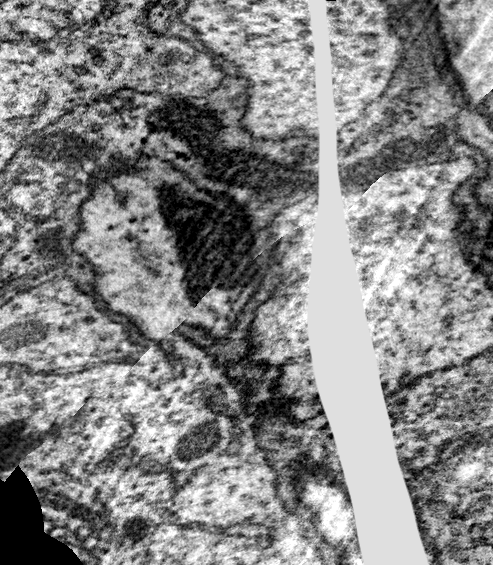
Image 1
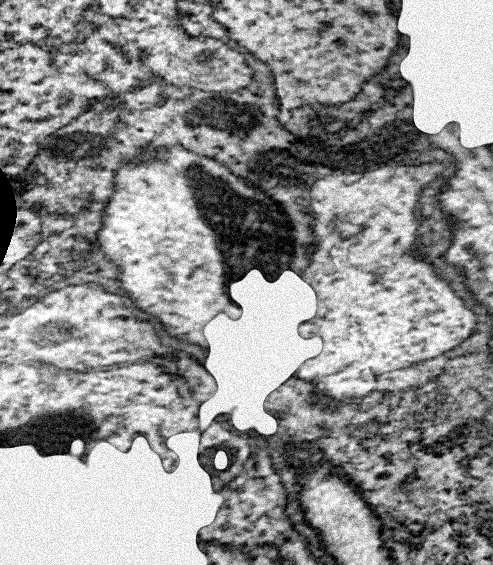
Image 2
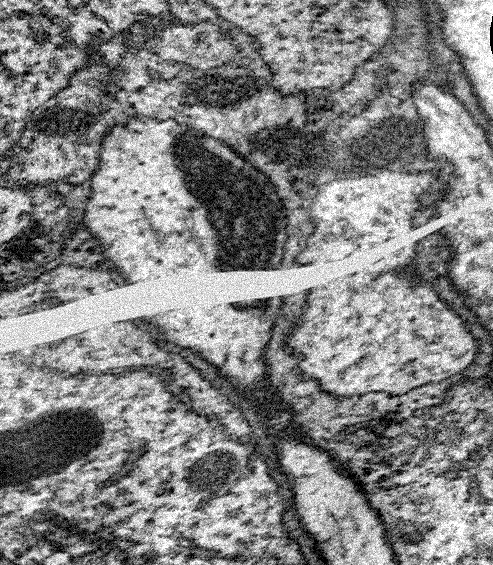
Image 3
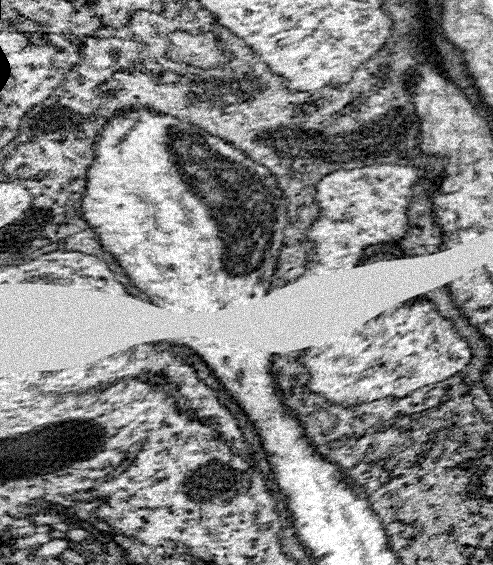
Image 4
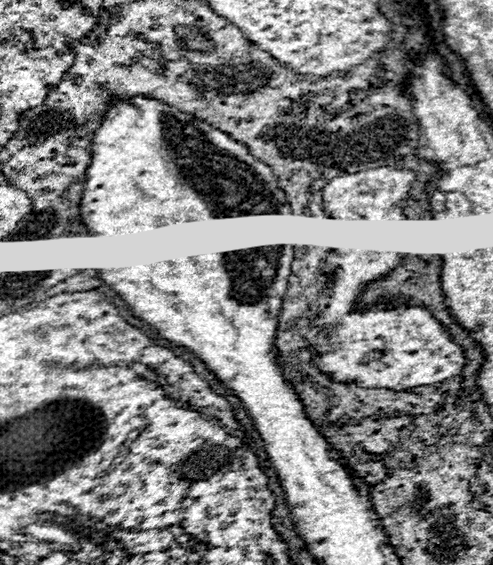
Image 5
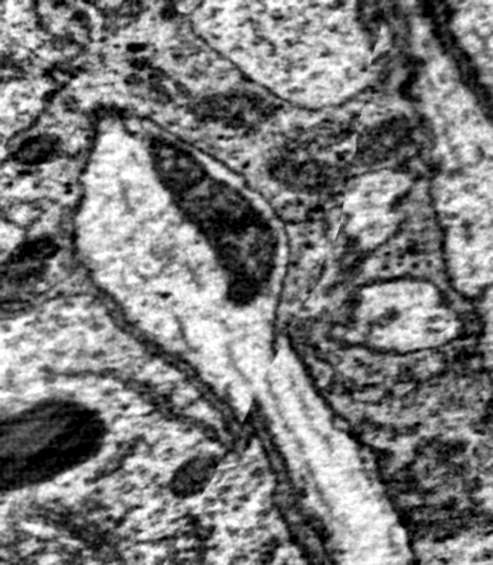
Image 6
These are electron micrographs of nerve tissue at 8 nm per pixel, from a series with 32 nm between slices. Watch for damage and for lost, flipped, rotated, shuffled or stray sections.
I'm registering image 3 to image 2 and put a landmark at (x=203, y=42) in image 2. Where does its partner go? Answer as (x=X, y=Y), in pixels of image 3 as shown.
(x=196, y=23)

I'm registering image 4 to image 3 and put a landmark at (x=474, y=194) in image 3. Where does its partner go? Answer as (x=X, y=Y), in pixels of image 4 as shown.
(x=473, y=183)

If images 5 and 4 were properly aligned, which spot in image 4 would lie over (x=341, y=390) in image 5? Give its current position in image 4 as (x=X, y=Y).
(x=345, y=406)

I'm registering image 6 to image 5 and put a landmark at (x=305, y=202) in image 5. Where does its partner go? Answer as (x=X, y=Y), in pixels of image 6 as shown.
(x=301, y=230)

